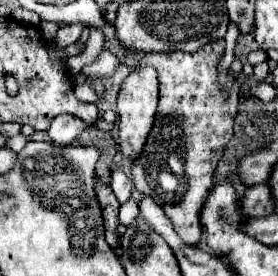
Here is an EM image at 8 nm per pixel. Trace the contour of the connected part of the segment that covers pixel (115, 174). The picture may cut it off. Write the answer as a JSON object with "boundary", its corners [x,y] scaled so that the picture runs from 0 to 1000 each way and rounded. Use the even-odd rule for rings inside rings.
{"boundary":[[[432,612],[403,620],[403,692],[410,692],[410,707],[417,707],[417,721],[432,736],[453,736],[468,721],[475,649],[446,620],[432,620]]]}

